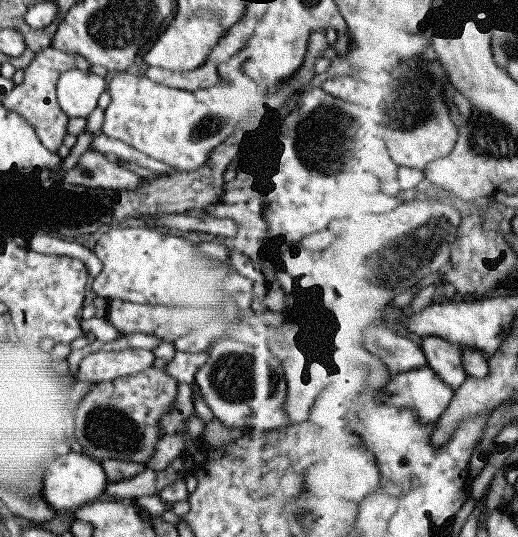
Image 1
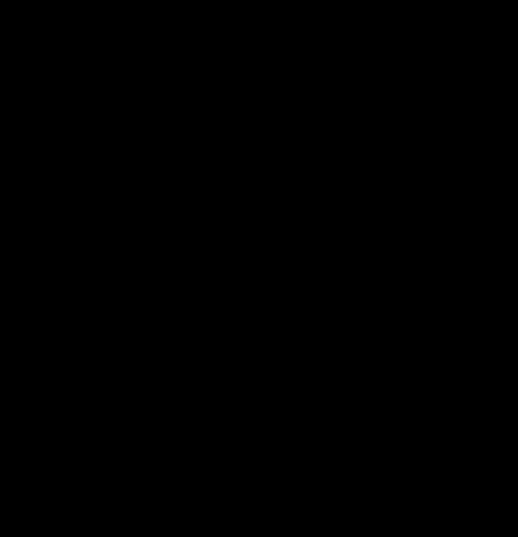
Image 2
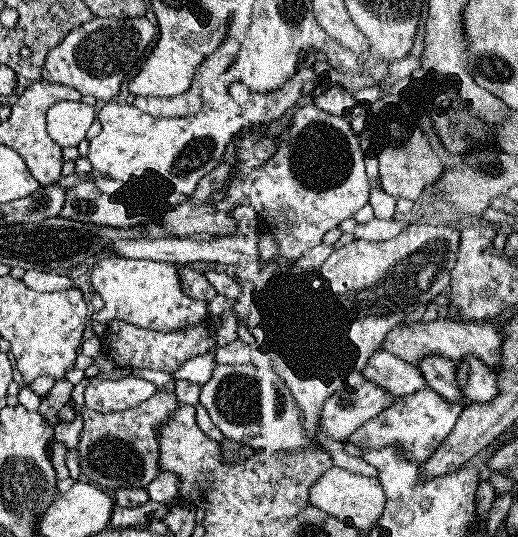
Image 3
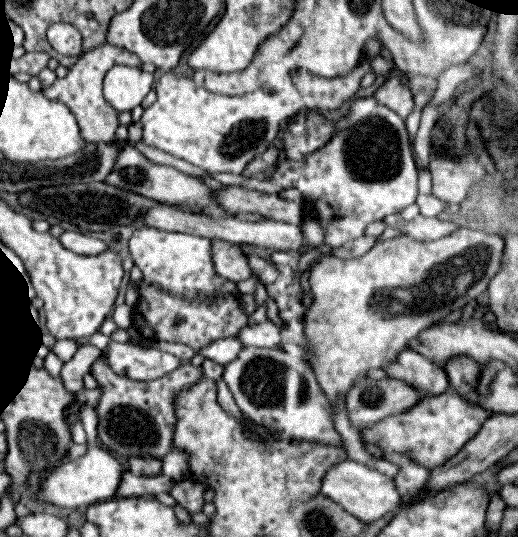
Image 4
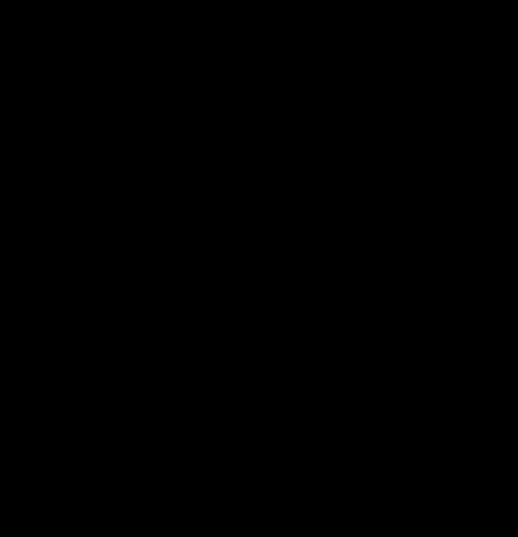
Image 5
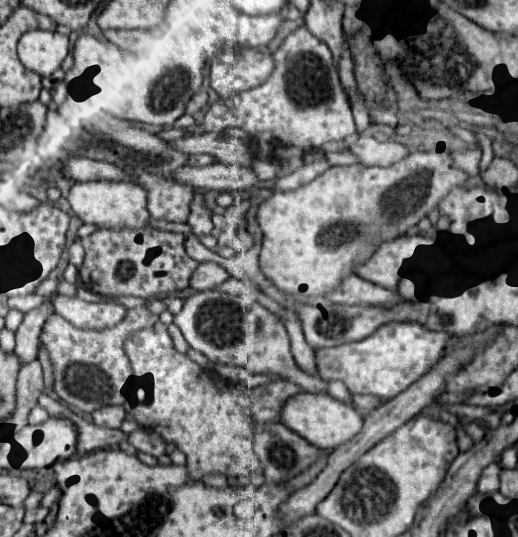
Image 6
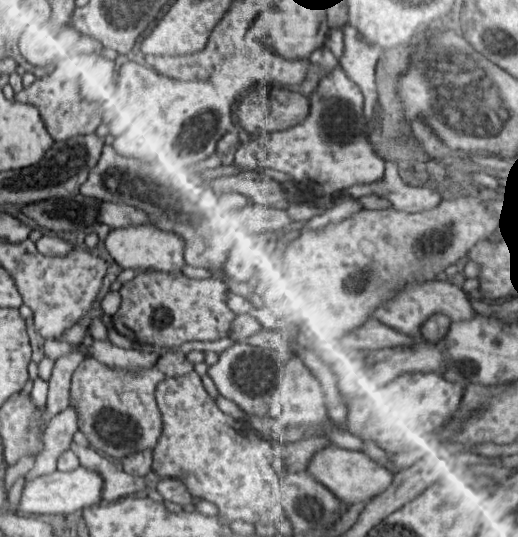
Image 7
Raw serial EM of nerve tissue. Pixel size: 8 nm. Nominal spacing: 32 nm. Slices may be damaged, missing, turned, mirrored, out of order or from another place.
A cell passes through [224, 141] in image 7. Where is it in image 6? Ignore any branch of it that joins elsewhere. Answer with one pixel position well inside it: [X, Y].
[201, 100]

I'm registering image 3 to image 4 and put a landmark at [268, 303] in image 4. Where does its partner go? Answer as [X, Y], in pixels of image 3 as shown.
[234, 320]

